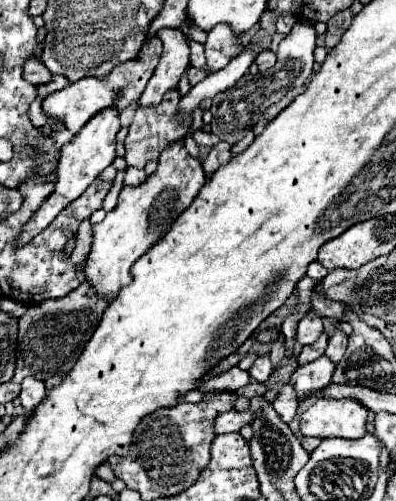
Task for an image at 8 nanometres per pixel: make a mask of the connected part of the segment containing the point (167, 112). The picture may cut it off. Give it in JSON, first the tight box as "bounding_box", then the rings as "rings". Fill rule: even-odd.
{"bounding_box":[125,89,193,169],"rings":[[[173,89],[171,93],[167,93],[167,97],[163,97],[163,101],[159,105],[155,105],[155,109],[137,109],[135,121],[129,127],[129,135],[125,139],[125,149],[127,149],[125,161],[129,167],[143,169],[147,165],[147,161],[157,159],[169,143],[175,143],[189,133],[189,127],[193,121],[191,119],[177,121],[175,119],[179,113],[179,97],[181,97],[181,93],[177,89]]]}

